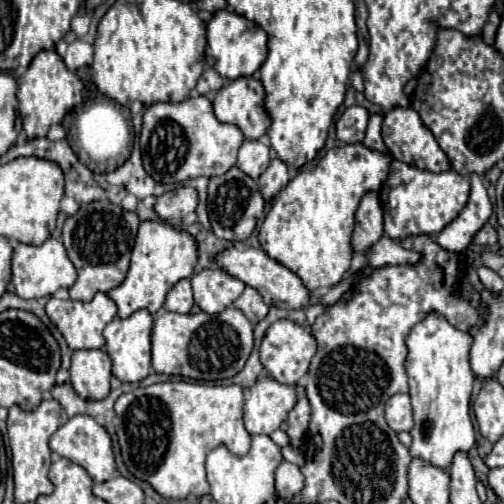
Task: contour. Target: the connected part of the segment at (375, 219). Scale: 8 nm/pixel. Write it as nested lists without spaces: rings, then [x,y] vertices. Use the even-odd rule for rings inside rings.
[[[375,192],[363,196],[357,214],[355,214],[355,230],[351,236],[353,252],[365,254],[379,238],[383,236],[383,210]]]

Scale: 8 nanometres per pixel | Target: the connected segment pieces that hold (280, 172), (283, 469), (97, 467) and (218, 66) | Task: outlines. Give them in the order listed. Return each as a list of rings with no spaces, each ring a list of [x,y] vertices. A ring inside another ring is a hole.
[[[273,158],[269,168],[261,174],[261,178],[257,180],[259,190],[263,194],[263,198],[273,198],[277,196],[277,192],[289,182],[289,172],[287,172],[287,164],[279,158]]]
[[[281,464],[275,472],[275,488],[279,498],[291,498],[297,496],[303,490],[305,476],[301,474],[299,466],[295,464]]]
[[[73,416],[69,418],[49,440],[49,446],[55,454],[69,458],[71,462],[83,466],[93,480],[97,482],[105,482],[109,478],[113,478],[117,474],[117,466],[115,466],[115,454],[113,454],[113,444],[111,444],[111,436],[105,430],[105,426],[97,424],[95,418],[91,416]]]
[[[219,10],[207,24],[207,50],[205,56],[213,64],[213,68],[229,80],[251,76],[261,68],[261,64],[267,58],[267,34],[259,24],[247,20],[241,14],[235,14],[233,10]]]

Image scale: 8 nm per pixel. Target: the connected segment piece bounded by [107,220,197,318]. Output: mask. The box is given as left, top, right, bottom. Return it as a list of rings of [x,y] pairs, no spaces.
[[[143,220],[139,224],[139,234],[135,238],[129,274],[123,280],[123,284],[107,292],[107,296],[117,304],[119,308],[117,314],[121,318],[127,318],[135,310],[141,310],[141,308],[155,314],[163,306],[167,292],[179,280],[193,276],[195,264],[197,264],[197,248],[189,232],[185,232],[179,226],[161,222],[161,220]]]

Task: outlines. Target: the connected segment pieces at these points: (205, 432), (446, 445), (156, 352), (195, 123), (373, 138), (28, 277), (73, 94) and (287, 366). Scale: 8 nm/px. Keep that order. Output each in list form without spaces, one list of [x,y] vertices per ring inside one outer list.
[[[185,380],[159,382],[119,396],[119,400],[115,402],[117,416],[113,424],[117,428],[123,462],[127,464],[129,472],[135,478],[149,482],[165,498],[187,498],[187,494],[195,494],[195,496],[209,494],[207,476],[205,476],[207,454],[219,444],[225,444],[237,456],[243,456],[249,450],[251,434],[245,430],[243,424],[243,398],[245,398],[245,390],[239,384],[209,386],[209,384],[197,384]]]
[[[429,312],[421,324],[415,324],[405,340],[407,344],[405,372],[409,378],[409,396],[411,396],[411,406],[415,412],[415,426],[411,428],[413,444],[409,450],[411,450],[411,456],[423,458],[439,468],[449,468],[455,452],[471,450],[471,446],[475,444],[475,430],[469,418],[469,396],[471,396],[473,380],[475,380],[469,366],[471,340],[473,338],[469,332],[457,330],[437,312]]]
[[[235,306],[217,316],[165,312],[155,318],[153,326],[153,370],[177,374],[191,380],[215,382],[235,376],[247,362],[253,348],[253,324]]]
[[[191,96],[179,104],[157,102],[143,114],[143,166],[161,184],[179,184],[197,176],[221,176],[237,162],[237,150],[243,140],[245,136],[235,124],[223,124],[215,118],[207,96]]]
[[[371,114],[369,116],[369,126],[367,126],[367,134],[365,134],[363,144],[371,150],[387,152],[383,140],[381,140],[381,122],[383,122],[383,114]]]
[[[47,238],[43,244],[17,244],[13,250],[13,284],[21,298],[53,296],[59,288],[69,288],[77,280],[73,262],[69,260],[65,246],[57,238]]]
[[[43,50],[31,60],[25,74],[19,78],[19,114],[23,128],[29,138],[45,136],[51,124],[59,124],[67,112],[83,102],[83,82],[79,76],[69,70],[63,58],[55,50]]]
[[[283,318],[269,326],[269,330],[263,338],[263,344],[261,344],[261,362],[263,362],[265,370],[269,372],[269,376],[275,378],[277,382],[297,384],[297,380],[303,374],[307,374],[307,368],[311,364],[311,358],[315,356],[315,350],[317,350],[317,342],[311,336],[311,332],[305,326],[301,326],[289,318]]]

